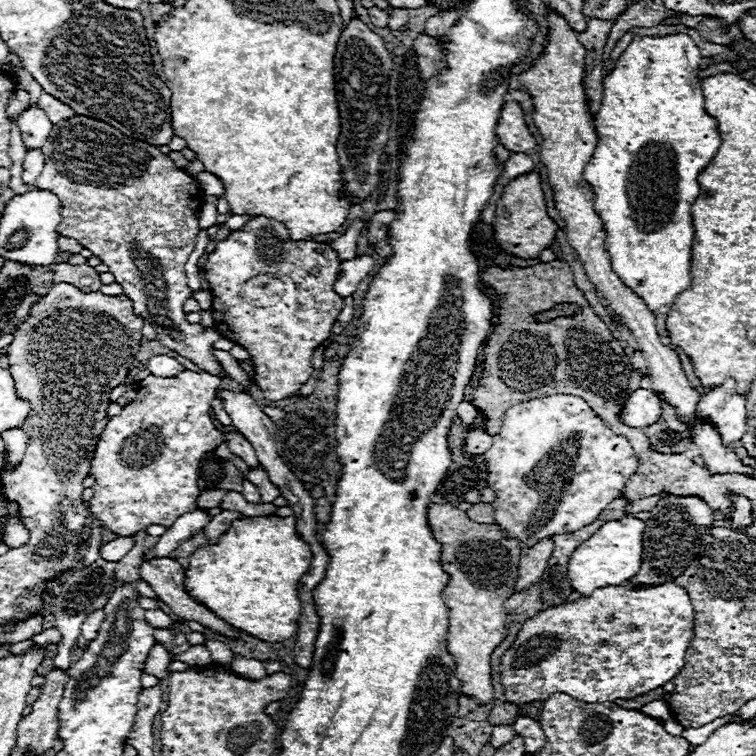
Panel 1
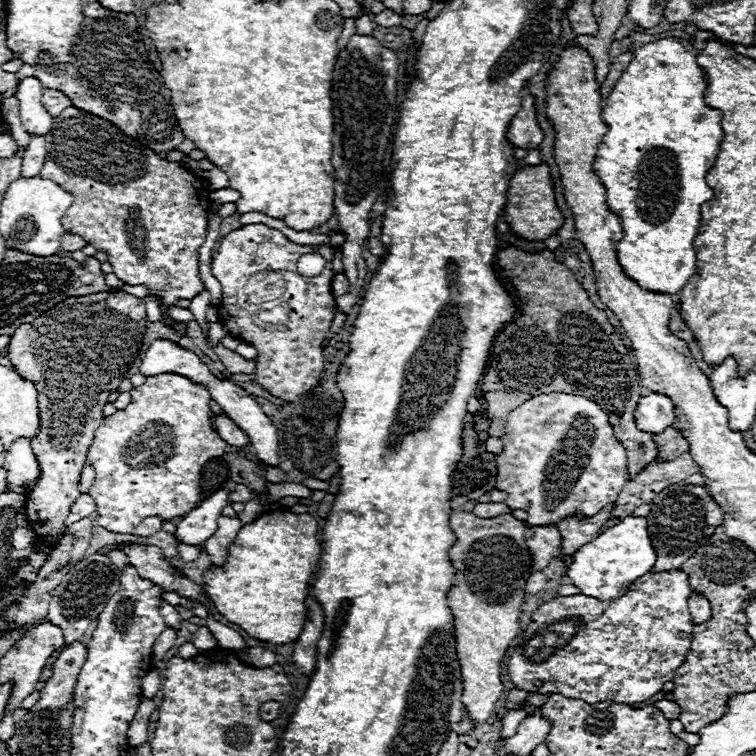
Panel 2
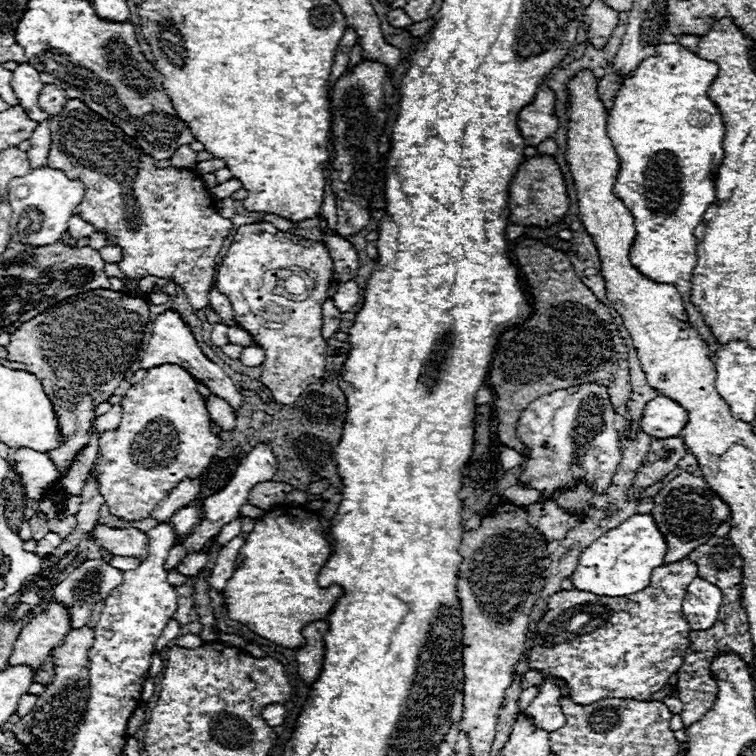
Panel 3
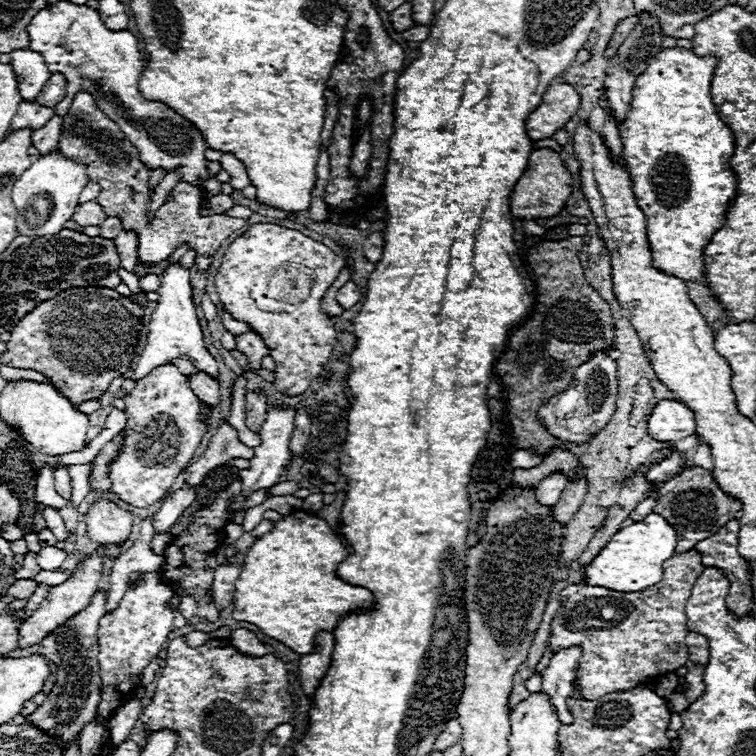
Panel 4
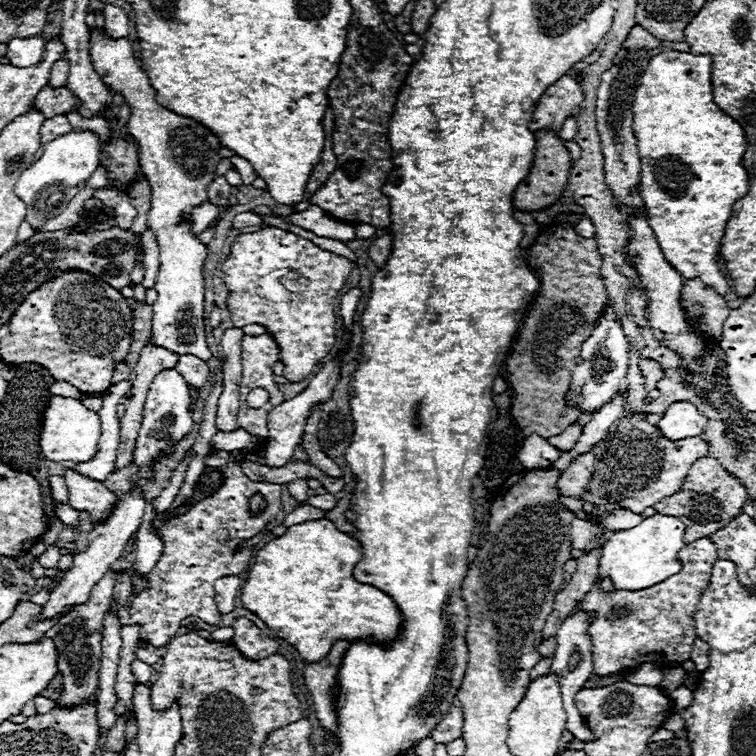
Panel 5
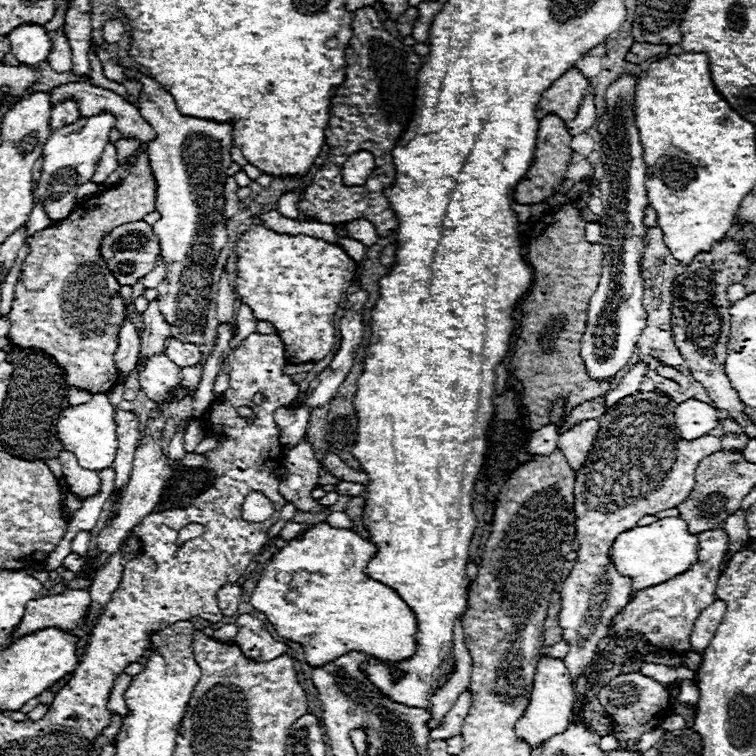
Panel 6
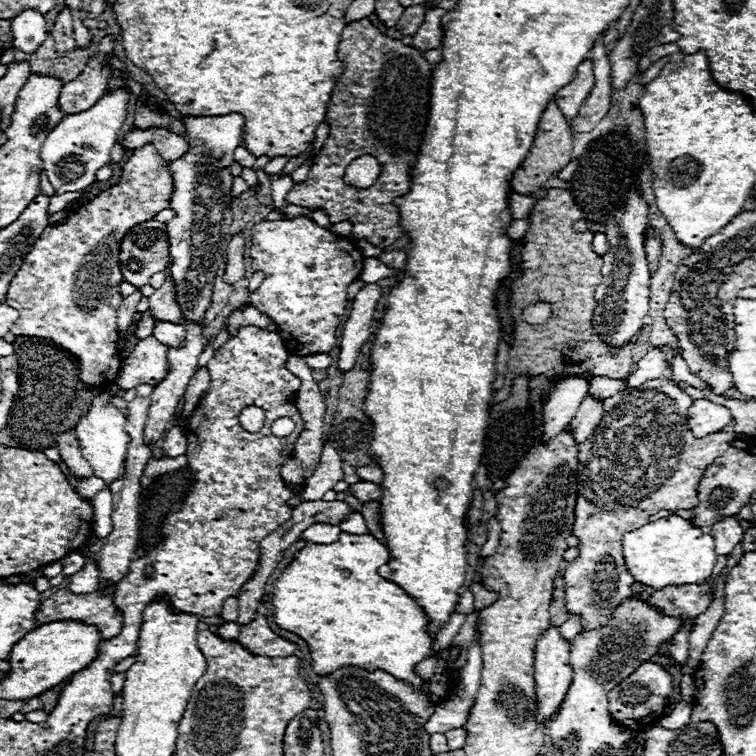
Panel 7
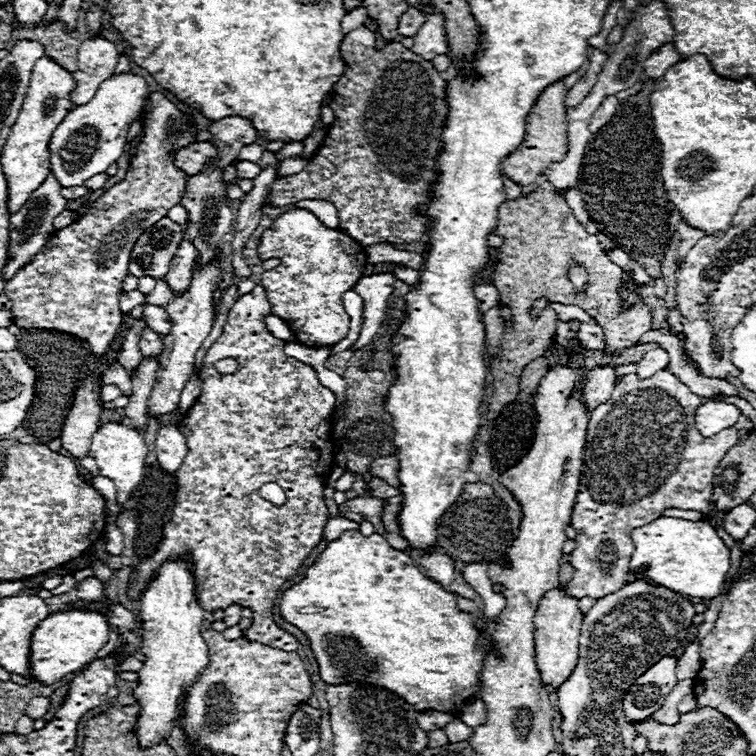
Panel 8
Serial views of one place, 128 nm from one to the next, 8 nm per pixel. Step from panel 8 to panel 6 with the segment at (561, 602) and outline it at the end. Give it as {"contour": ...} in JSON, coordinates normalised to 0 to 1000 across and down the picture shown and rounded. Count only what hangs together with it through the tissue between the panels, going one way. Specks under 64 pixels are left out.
{"contour":[[[720,857],[717,870],[712,873],[712,886],[709,886],[709,894],[706,894],[706,907],[704,907],[706,913],[704,913],[704,921],[701,921],[698,942],[693,944],[693,950],[688,950],[688,958],[685,958],[688,976],[693,976],[704,989],[722,981],[730,971],[749,966],[749,958],[757,950],[759,915],[757,915],[754,889],[751,889],[743,870],[728,870],[722,862],[725,862],[725,857]]]}

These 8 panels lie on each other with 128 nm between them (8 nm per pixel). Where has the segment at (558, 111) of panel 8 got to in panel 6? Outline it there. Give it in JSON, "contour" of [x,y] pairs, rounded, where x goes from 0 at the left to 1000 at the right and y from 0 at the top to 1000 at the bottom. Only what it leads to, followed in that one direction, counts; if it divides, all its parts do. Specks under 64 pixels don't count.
{"contour":[[[725,151],[714,159],[714,172],[712,172],[712,183],[709,183],[709,201],[706,201],[704,220],[698,222],[693,235],[680,249],[680,265],[685,270],[712,270],[735,254],[735,249],[746,238],[749,222],[751,222],[754,209],[757,209],[754,185],[757,185],[757,180],[751,177],[749,161],[743,161],[735,151]]]}

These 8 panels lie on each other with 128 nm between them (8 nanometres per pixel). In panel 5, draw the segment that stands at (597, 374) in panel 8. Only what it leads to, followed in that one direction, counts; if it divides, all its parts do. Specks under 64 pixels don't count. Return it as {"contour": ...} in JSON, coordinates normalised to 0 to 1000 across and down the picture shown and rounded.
{"contour":[[[783,595],[762,603],[759,611],[751,616],[751,622],[746,622],[746,627],[741,632],[741,653],[767,656],[783,632],[783,622],[786,622]]]}

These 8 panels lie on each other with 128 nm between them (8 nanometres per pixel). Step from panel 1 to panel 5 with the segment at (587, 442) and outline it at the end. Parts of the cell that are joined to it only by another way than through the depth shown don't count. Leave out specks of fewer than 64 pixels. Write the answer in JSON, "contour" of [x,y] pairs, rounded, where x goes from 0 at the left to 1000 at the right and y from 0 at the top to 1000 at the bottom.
{"contour":[[[802,410],[791,421],[783,442],[770,452],[767,471],[757,495],[757,511],[754,511],[754,532],[765,534],[772,545],[788,545],[794,537],[799,537],[817,516],[828,511],[828,492],[831,492],[831,466],[833,455],[828,450],[828,442],[823,437],[823,426],[812,418],[810,423],[802,423]]]}

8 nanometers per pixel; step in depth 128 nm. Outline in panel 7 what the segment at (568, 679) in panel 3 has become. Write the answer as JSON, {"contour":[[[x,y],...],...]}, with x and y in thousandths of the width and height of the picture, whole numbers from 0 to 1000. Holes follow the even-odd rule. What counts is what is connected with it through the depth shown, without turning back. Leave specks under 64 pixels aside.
{"contour":[[[976,683],[947,690],[942,698],[937,698],[937,704],[947,712],[950,733],[966,733],[971,728],[971,722],[976,717],[981,717],[981,712],[984,712],[984,701],[979,696]],[[881,775],[878,780],[868,780],[857,796],[873,802],[881,807],[881,812],[902,815],[905,820],[910,815],[923,815],[934,810],[939,802],[939,775]]]}

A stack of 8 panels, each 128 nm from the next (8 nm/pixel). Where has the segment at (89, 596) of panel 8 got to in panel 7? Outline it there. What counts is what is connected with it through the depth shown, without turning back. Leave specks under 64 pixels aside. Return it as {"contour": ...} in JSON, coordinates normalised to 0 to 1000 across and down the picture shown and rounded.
{"contour":[[[114,741],[111,754],[93,762],[90,778],[98,786],[116,786],[116,783],[127,783],[130,772],[132,772],[132,757],[124,749],[124,743]]]}

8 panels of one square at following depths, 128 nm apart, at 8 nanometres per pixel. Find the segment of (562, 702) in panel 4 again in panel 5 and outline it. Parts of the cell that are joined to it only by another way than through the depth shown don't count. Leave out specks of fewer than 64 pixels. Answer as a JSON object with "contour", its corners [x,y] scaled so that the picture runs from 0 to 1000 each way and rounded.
{"contour":[[[757,807],[751,812],[751,817],[743,823],[743,828],[738,831],[735,847],[738,847],[738,857],[733,862],[733,876],[728,889],[735,892],[741,897],[741,913],[743,913],[743,923],[746,923],[746,939],[751,944],[751,966],[759,971],[759,976],[770,979],[770,981],[788,981],[788,974],[775,963],[775,958],[770,955],[770,947],[765,942],[765,937],[759,934],[759,921],[762,915],[767,915],[775,905],[775,899],[780,897],[783,886],[786,886],[786,876],[783,876],[783,847],[778,839],[778,817],[786,817],[788,810],[772,810],[772,807]]]}

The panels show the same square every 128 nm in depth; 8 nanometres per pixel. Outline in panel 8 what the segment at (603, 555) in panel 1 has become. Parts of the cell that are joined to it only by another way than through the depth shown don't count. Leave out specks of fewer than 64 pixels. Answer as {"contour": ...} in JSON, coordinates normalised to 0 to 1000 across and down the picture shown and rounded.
{"contour":[[[876,683],[868,690],[860,690],[857,696],[836,701],[836,717],[839,717],[839,733],[833,741],[836,757],[857,759],[862,770],[870,770],[873,775],[884,775],[886,780],[897,780],[899,786],[913,791],[939,794],[947,786],[952,786],[955,772],[960,767],[960,757],[966,754],[966,725],[955,717],[955,712],[937,690],[913,690],[913,688]]]}

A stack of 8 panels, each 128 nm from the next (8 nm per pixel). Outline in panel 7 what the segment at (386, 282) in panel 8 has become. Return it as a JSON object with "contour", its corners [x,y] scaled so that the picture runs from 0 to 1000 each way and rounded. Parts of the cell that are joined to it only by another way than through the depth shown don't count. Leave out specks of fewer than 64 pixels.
{"contour":[[[484,376],[474,389],[471,397],[463,402],[460,426],[452,431],[452,452],[450,452],[450,471],[447,487],[452,492],[463,489],[471,481],[471,471],[479,455],[492,442],[492,423],[497,413],[497,402],[505,392],[505,381],[500,376]]]}

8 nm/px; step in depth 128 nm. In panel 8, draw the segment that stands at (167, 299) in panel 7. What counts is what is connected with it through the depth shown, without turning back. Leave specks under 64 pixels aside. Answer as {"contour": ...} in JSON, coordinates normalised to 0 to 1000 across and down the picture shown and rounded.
{"contour":[[[243,315],[241,323],[238,323],[238,331],[228,341],[225,360],[217,365],[217,370],[222,373],[222,378],[230,386],[243,386],[246,378],[251,376],[251,362],[254,362],[257,344],[259,344],[259,328],[249,315]]]}

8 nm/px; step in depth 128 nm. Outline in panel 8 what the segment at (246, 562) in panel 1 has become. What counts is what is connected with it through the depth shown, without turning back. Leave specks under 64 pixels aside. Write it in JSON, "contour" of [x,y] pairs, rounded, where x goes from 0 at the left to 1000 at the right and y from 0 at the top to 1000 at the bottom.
{"contour":[[[460,701],[455,704],[447,714],[439,714],[429,730],[421,735],[421,741],[405,754],[405,762],[399,770],[389,772],[386,778],[381,778],[373,791],[370,791],[370,812],[378,823],[394,828],[410,847],[413,862],[418,865],[418,876],[423,881],[423,897],[431,905],[452,905],[458,902],[458,897],[474,886],[474,884],[484,884],[484,905],[500,907],[500,910],[511,910],[521,918],[526,918],[529,923],[534,923],[548,939],[558,942],[558,939],[577,939],[577,942],[606,942],[611,931],[616,931],[616,926],[627,923],[635,915],[635,889],[640,884],[640,870],[643,870],[643,860],[651,857],[648,844],[643,844],[640,839],[635,839],[635,833],[630,833],[627,828],[627,815],[622,810],[611,810],[606,804],[606,788],[601,783],[593,783],[585,772],[574,770],[571,765],[561,762],[553,749],[548,746],[548,741],[529,728],[521,728],[513,714],[505,706],[492,706],[492,709],[479,709],[476,701]]]}

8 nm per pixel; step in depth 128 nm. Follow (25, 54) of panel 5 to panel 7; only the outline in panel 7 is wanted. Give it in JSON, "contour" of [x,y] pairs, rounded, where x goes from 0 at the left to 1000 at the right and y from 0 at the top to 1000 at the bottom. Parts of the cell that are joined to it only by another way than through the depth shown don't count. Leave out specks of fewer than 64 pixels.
{"contour":[[[34,11],[16,24],[19,61],[24,61],[29,69],[45,69],[61,53],[61,45],[61,26],[50,13]]]}

